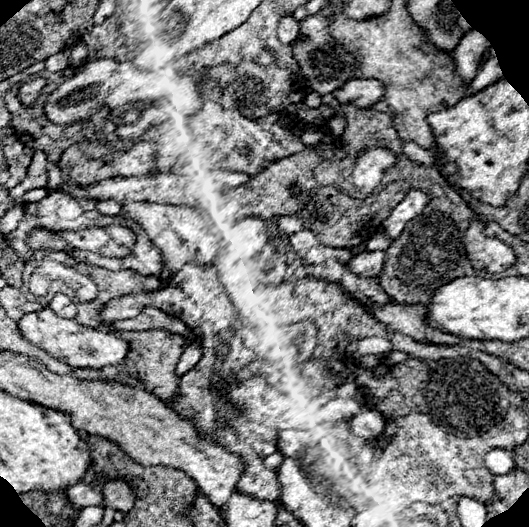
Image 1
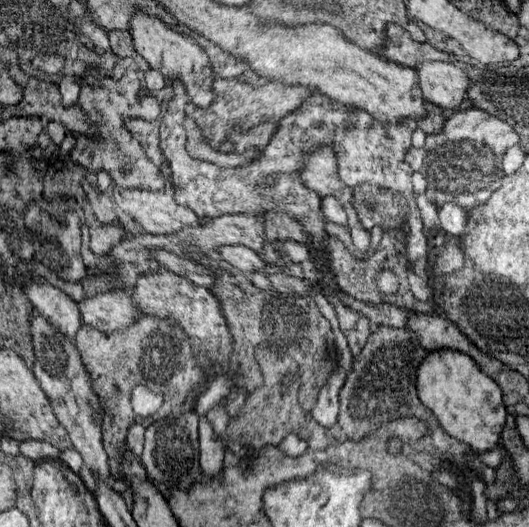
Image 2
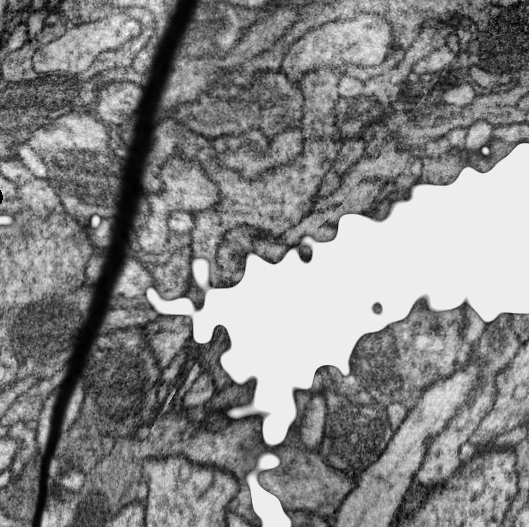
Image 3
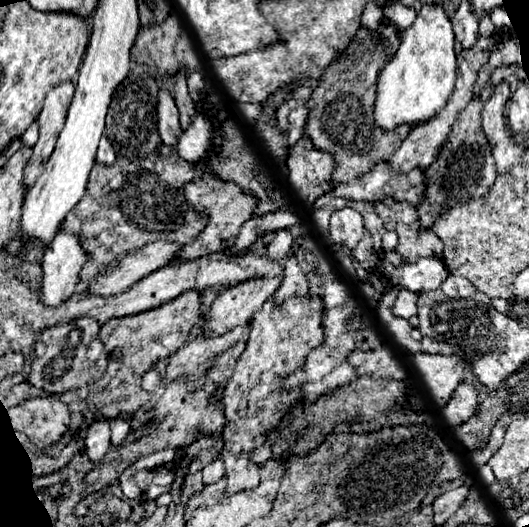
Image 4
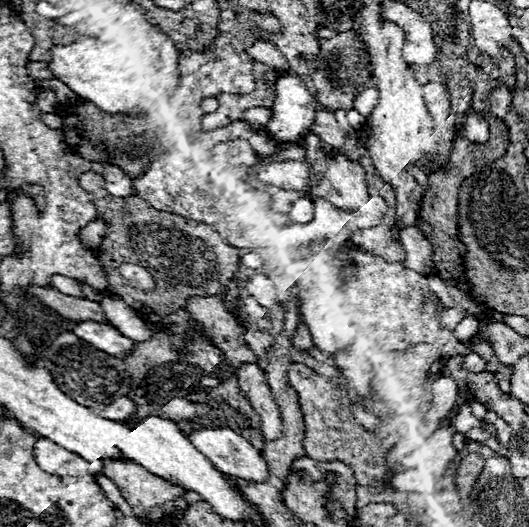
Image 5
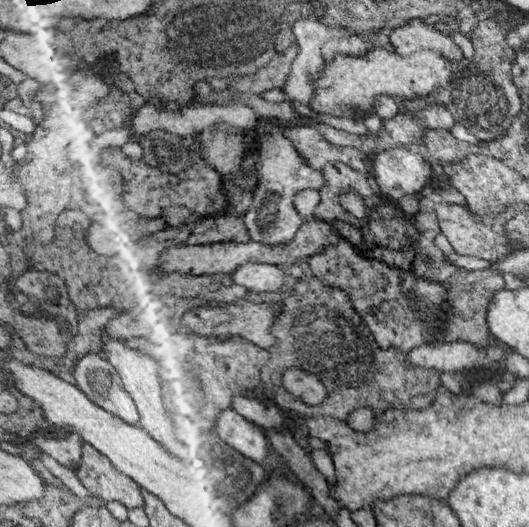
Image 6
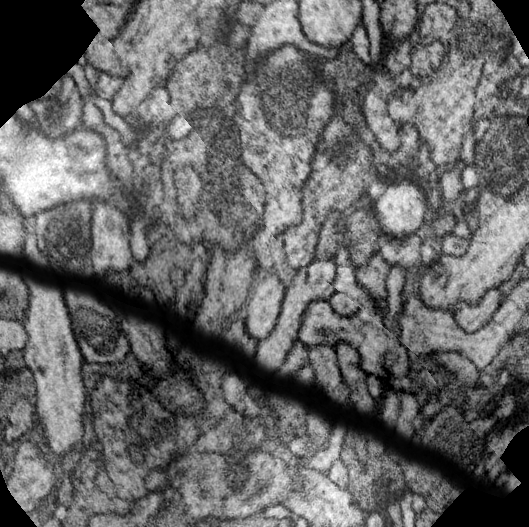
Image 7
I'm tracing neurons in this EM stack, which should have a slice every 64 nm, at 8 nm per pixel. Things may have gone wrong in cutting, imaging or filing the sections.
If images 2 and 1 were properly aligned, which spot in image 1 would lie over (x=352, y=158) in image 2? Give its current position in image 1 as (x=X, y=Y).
(x=251, y=398)

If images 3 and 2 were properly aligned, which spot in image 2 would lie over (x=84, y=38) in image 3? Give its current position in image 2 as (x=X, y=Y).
(x=472, y=25)

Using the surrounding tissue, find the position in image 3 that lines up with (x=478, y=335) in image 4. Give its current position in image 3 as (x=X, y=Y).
(x=80, y=155)

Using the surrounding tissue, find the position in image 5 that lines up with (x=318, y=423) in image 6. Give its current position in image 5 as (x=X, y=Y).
(x=97, y=275)

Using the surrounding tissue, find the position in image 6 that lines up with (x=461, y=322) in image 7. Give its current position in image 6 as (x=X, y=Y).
(x=322, y=62)

